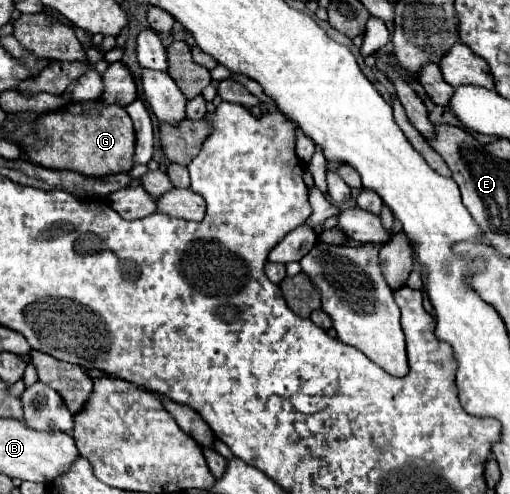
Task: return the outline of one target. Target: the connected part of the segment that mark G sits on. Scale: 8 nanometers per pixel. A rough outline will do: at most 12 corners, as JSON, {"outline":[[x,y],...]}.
{"outline":[[91,100],[39,118],[31,162],[85,176],[133,168],[123,106]]}

